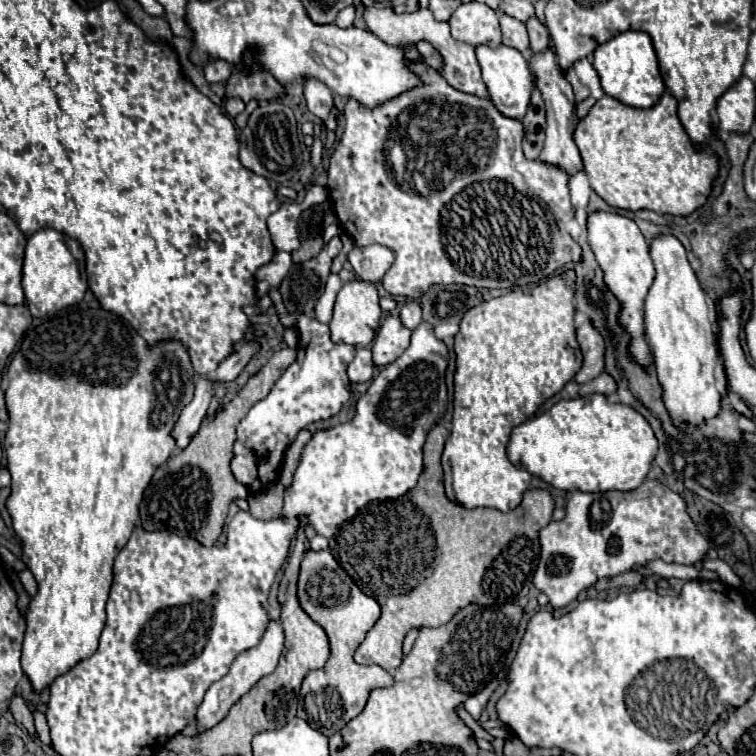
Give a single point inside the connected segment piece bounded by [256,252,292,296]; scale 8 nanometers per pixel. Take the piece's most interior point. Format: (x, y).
(271, 275)

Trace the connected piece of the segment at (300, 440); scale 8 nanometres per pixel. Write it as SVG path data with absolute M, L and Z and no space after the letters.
M304 428L304 430L298 432L298 436L294 438L294 442L288 446L288 450L286 450L286 454L284 454L284 460L282 460L282 470L280 470L284 488L290 486L292 474L294 474L294 470L296 470L296 466L298 466L298 460L300 460L300 452L302 452L304 444L310 440L310 436L312 436L312 430L310 430L310 428Z

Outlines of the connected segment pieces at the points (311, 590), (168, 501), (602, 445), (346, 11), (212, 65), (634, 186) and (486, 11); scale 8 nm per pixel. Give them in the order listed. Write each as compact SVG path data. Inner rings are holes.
M306 552L302 560L300 580L298 580L298 598L306 614L318 622L330 640L330 658L322 669L309 672L302 682L298 716L306 720L318 732L332 736L342 730L352 718L356 718L374 688L392 686L394 678L378 665L364 666L354 662L354 650L362 644L366 632L380 618L380 606L374 598L366 596L354 580L340 568L336 558L322 552ZM332 688L332 690L326 690Z
M284 348L274 352L274 356L268 360L268 364L248 380L248 384L236 394L236 398L222 406L222 410L216 414L212 422L202 424L194 440L186 450L176 452L172 458L168 458L166 466L162 464L150 486L144 492L144 500L140 504L140 522L142 528L154 532L154 530L166 530L178 536L190 536L198 540L204 546L212 546L224 526L224 520L228 516L228 506L236 498L246 498L248 488L240 484L230 470L232 460L232 444L236 442L236 424L248 414L252 404L264 400L276 380L282 376L282 372L296 360L296 350Z
M592 394L558 400L550 410L516 426L508 442L508 460L560 490L628 492L644 482L656 450L654 430L638 410Z
M348 6L348 8L342 8L336 16L336 24L340 28L350 28L354 22L354 6Z
M210 60L206 64L206 68L204 68L204 76L206 76L206 80L210 84L226 82L230 78L230 74L232 74L232 66L228 62L224 62L224 60Z
M666 90L660 102L652 108L632 108L618 102L612 96L602 96L588 116L578 122L574 140L580 148L584 170L588 174L590 186L598 196L602 196L610 206L622 210L654 210L658 214L674 214L688 216L694 210L702 208L712 192L712 182L720 170L720 158L710 154L704 146L696 148L690 136L686 134L680 118L678 118L678 102Z
M480 2L460 4L454 10L448 24L456 40L462 40L474 46L476 44L490 44L490 46L500 44L498 14L486 4L480 4Z

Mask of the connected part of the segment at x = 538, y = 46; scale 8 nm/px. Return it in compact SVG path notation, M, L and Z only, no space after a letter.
M536 16L526 20L526 28L528 28L528 34L530 34L530 48L534 52L548 48L548 30Z

